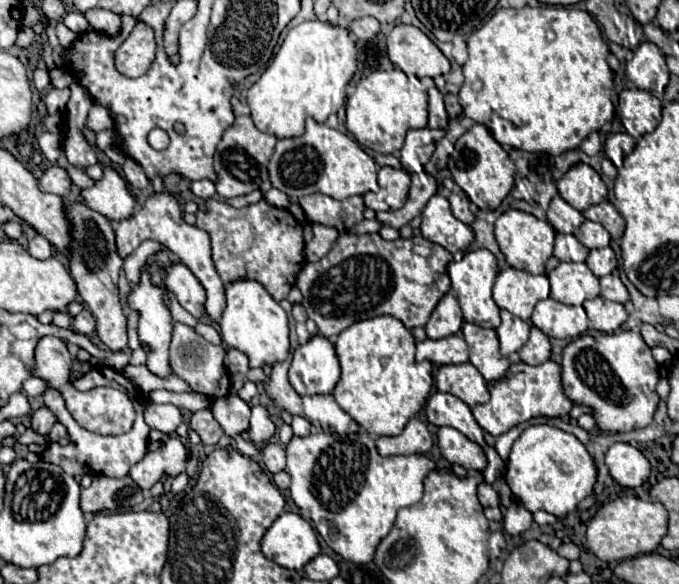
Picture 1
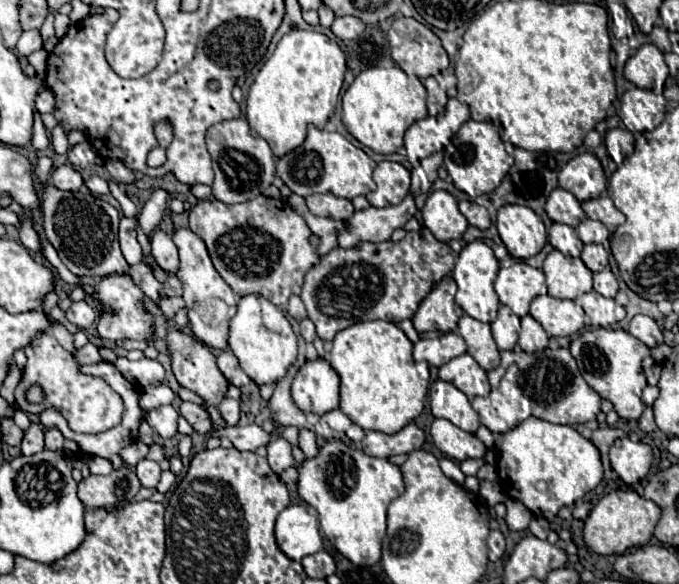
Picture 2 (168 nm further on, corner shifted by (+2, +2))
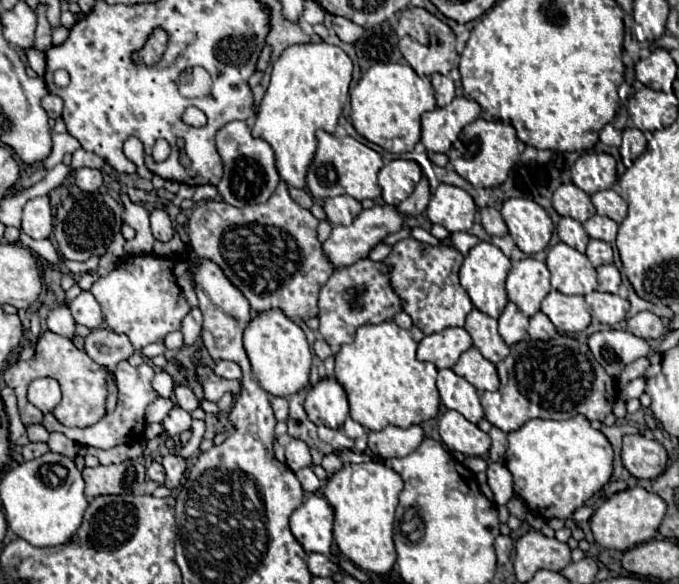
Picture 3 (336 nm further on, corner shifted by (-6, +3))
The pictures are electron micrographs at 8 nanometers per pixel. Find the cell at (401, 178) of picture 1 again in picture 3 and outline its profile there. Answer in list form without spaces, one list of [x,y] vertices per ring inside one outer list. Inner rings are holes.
[[[391,160],[379,172],[381,198],[389,206],[401,204],[421,180],[421,166],[413,160]]]

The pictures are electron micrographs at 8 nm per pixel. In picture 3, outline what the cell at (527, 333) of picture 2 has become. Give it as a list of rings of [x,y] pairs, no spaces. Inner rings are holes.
[[[537,312],[535,316],[529,318],[529,328],[527,328],[529,336],[533,340],[551,340],[555,338],[557,330],[553,326],[553,322],[543,314],[543,312]]]

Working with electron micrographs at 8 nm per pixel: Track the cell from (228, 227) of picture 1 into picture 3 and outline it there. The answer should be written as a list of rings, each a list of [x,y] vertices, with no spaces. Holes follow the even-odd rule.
[[[281,182],[263,204],[235,208],[227,202],[201,202],[189,216],[187,232],[193,250],[213,260],[243,292],[255,312],[281,308],[289,318],[317,316],[319,288],[333,274],[333,264],[317,240],[319,220],[301,208]]]

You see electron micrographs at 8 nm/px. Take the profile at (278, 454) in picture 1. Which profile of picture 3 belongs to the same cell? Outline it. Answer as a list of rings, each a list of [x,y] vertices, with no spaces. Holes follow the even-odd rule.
[[[293,438],[287,446],[285,446],[285,460],[287,460],[287,466],[297,472],[305,466],[311,466],[311,454],[309,454],[309,446],[303,442],[303,440],[297,440]]]

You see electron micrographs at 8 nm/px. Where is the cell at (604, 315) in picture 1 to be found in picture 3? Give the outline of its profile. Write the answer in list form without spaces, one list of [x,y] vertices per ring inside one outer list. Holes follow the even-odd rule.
[[[591,292],[585,296],[585,302],[589,306],[589,312],[593,318],[597,318],[601,324],[617,324],[625,320],[629,302],[615,296],[615,294],[605,294],[605,292]]]

